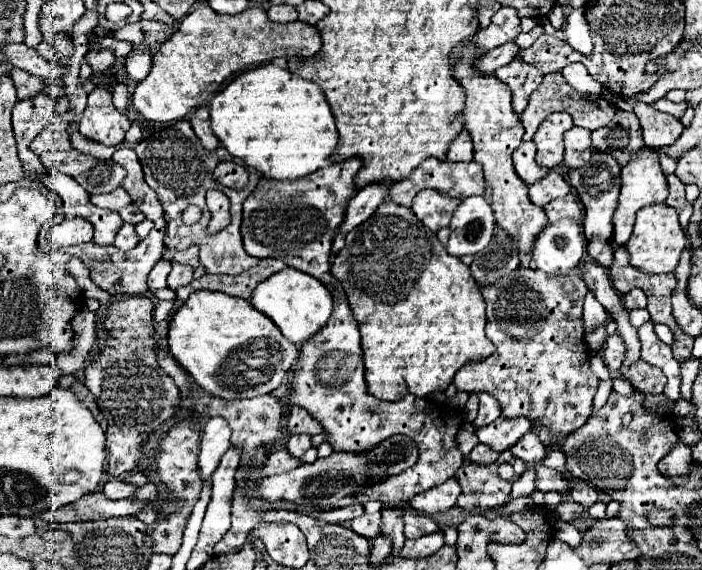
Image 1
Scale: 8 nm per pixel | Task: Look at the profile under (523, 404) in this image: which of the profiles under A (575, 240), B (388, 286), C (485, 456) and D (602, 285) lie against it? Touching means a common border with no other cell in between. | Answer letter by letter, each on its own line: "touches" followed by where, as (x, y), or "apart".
A: touches (557, 272)
B: touches (484, 333)
C: apart
D: touches (583, 277)

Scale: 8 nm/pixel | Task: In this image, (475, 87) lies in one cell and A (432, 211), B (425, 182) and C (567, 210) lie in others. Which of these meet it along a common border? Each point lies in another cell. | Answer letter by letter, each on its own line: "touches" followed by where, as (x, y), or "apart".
A: apart
B: touches (483, 174)
C: touches (546, 215)

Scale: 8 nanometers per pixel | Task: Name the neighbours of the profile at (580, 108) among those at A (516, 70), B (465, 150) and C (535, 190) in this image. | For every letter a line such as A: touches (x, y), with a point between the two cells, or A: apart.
A: touches (531, 95)
B: apart
C: apart

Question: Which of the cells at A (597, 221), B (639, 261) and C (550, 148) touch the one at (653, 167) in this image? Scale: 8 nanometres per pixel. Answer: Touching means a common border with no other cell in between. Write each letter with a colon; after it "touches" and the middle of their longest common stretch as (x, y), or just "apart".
A: touches (617, 203)
B: touches (635, 217)
C: apart

